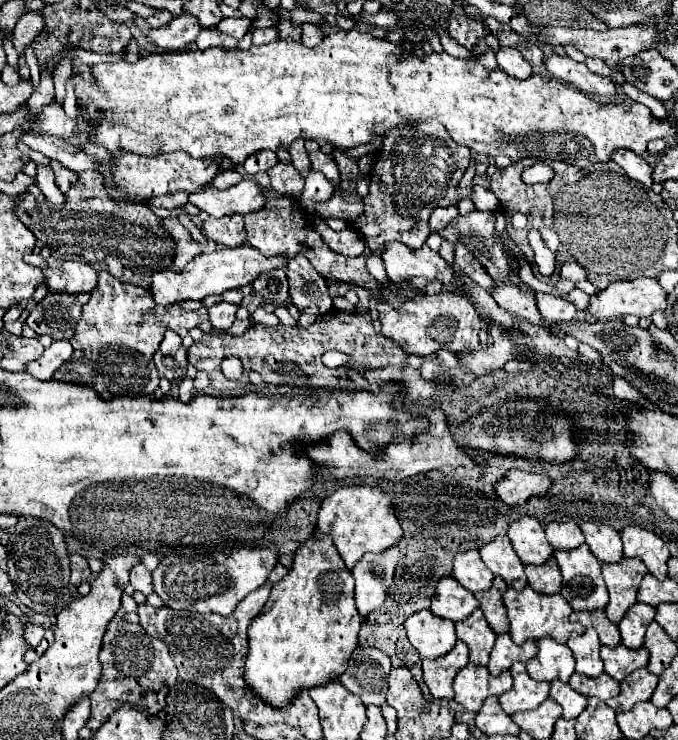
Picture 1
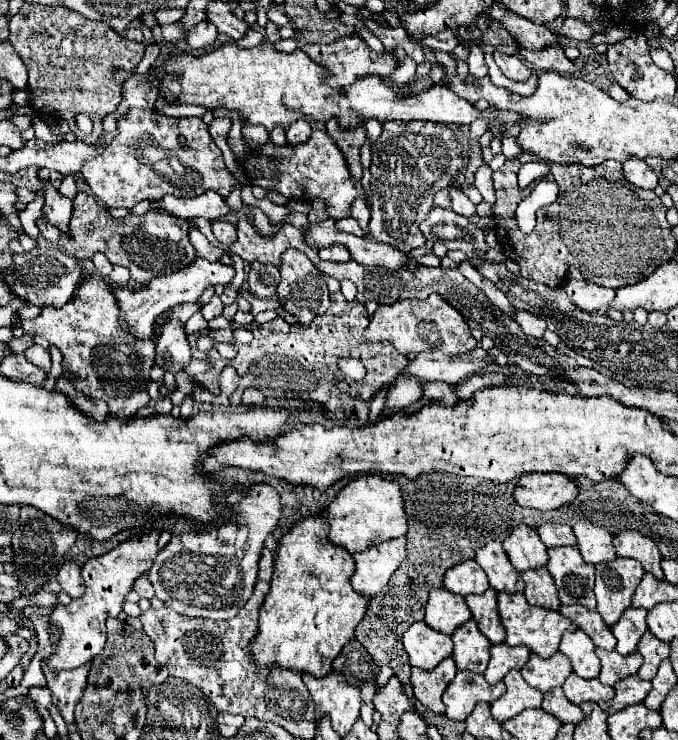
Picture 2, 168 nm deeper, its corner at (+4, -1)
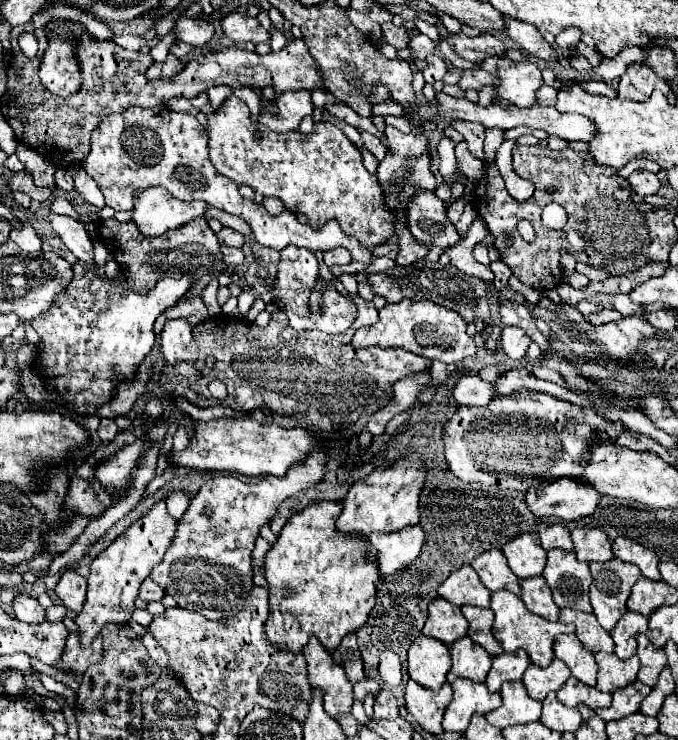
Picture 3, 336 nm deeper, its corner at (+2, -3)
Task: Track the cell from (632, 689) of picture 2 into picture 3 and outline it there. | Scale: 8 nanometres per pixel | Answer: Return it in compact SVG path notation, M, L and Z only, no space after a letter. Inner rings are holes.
M632 682L630 686L626 688L620 688L612 694L612 706L610 708L602 708L602 710L596 710L596 714L602 718L602 720L622 720L634 712L640 710L640 704L642 700L650 694L650 688L644 686L642 682Z

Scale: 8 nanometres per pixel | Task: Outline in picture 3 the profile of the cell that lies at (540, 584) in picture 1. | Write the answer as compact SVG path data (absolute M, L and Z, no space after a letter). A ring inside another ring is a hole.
M536 576L536 578L526 578L526 580L520 580L520 588L522 588L522 602L524 606L536 614L536 616L542 616L546 620L558 620L558 614L560 614L560 608L554 604L552 600L552 594L550 594L550 588L546 586L546 580L542 576Z

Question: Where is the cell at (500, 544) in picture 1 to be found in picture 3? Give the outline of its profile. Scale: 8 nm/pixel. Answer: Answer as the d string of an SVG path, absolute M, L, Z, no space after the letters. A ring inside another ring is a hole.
M492 548L492 550L480 554L470 566L478 572L482 584L484 584L490 592L508 590L508 592L520 596L518 578L516 578L516 574L508 568L508 562L506 562L506 556L502 554L502 550Z

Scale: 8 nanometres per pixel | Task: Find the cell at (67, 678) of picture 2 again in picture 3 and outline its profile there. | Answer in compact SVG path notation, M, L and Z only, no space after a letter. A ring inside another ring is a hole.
M72 632L66 640L62 664L70 666L74 676L80 676L90 664L94 664L100 658L100 652L102 652L102 636L100 634L98 634L98 638L94 638L94 642L90 646L82 646L80 634Z

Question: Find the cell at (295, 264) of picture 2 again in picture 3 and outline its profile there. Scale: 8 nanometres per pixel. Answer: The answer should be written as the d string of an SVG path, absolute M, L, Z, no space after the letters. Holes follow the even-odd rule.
M286 246L280 252L280 262L278 262L278 276L276 276L276 284L274 284L274 304L278 304L278 308L282 312L286 312L290 326L294 330L310 330L312 326L312 312L308 310L308 296L312 292L312 286L316 284L316 276L318 276L318 262L316 256L306 250L306 248L298 248L298 246Z

